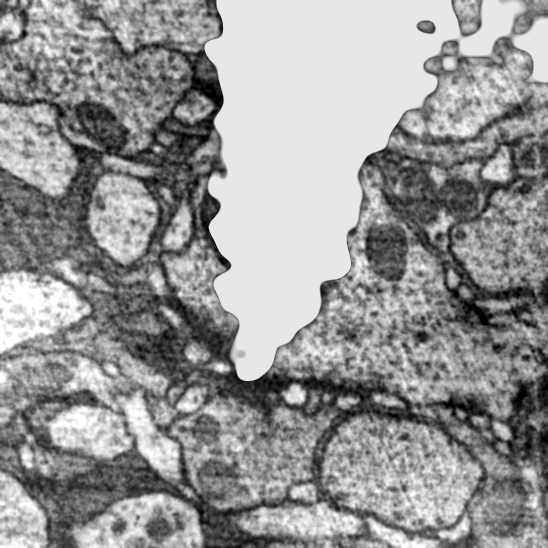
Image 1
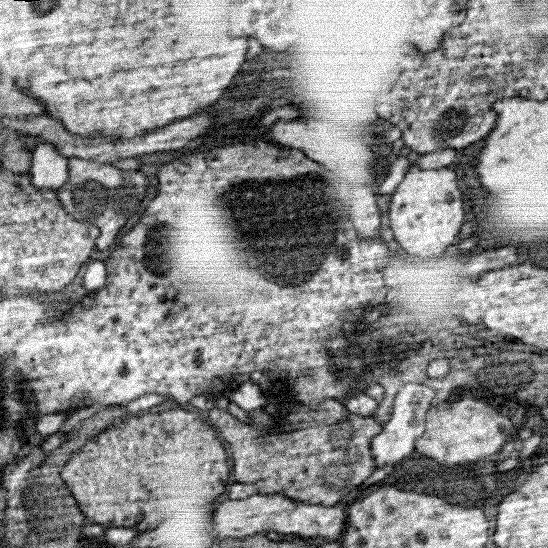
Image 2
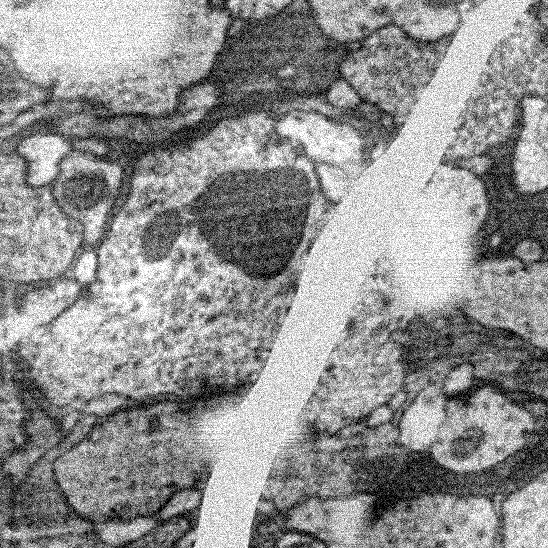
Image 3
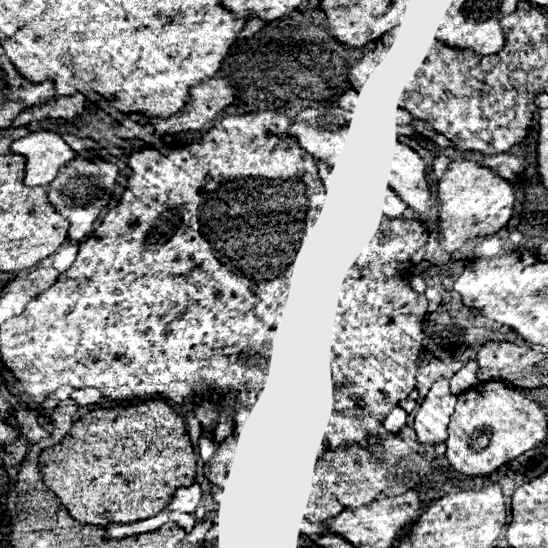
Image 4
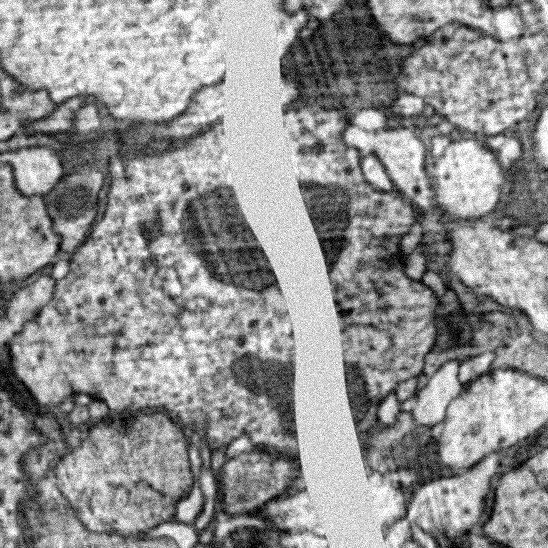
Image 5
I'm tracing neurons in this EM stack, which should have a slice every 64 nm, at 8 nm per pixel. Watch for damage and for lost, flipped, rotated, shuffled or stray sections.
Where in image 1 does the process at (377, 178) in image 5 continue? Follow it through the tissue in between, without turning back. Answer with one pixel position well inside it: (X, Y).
(177, 235)

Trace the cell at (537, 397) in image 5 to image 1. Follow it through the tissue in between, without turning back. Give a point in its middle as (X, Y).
(92, 432)

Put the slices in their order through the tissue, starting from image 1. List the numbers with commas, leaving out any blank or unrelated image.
1, 2, 3, 4, 5

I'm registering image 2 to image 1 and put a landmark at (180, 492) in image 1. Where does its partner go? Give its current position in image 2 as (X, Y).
(367, 492)

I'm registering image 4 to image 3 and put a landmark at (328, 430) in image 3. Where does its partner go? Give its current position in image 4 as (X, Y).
(348, 434)

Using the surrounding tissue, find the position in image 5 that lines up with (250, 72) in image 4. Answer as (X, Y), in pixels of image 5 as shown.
(299, 75)

